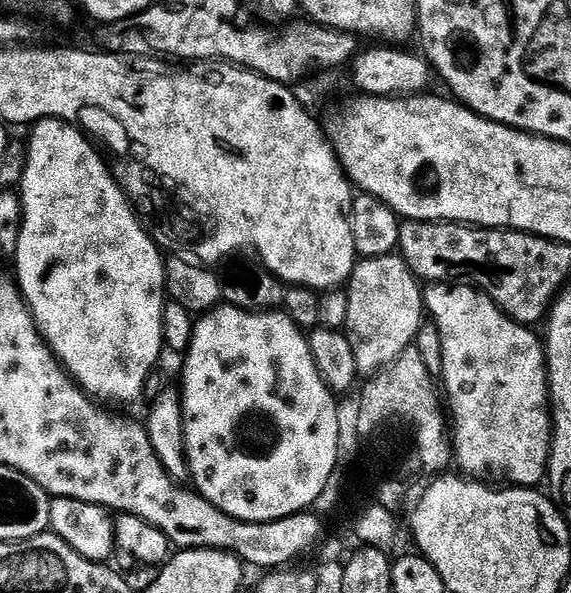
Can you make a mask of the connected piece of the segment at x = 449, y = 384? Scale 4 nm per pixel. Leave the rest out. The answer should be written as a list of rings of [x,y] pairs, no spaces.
[[[433,283],[424,290],[423,296],[428,316],[431,318],[431,324],[437,329],[437,334],[441,340],[441,376],[439,381],[440,384],[445,384],[445,391],[443,387],[443,393],[447,398],[448,412],[451,414],[451,453],[455,458],[455,465],[458,465],[456,468],[464,476],[472,480],[496,483],[501,487],[540,486],[540,481],[542,484],[546,480],[549,468],[549,451],[553,448],[553,418],[551,416],[551,402],[549,400],[549,370],[545,360],[545,348],[542,340],[538,337],[538,334],[537,337],[533,334],[534,330],[530,326],[520,325],[518,321],[511,320],[488,295],[472,285],[457,283],[450,287],[445,283]]]

